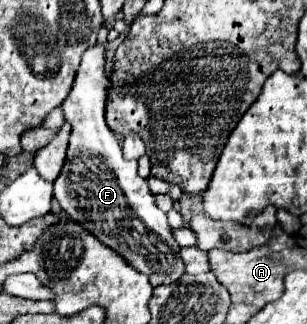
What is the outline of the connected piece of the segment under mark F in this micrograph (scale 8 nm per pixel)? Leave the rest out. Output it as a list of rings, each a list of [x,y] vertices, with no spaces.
[[[94,45],[82,55],[74,87],[62,103],[64,119],[72,125],[66,163],[54,181],[54,197],[70,219],[82,223],[110,249],[118,251],[132,267],[146,273],[152,285],[178,281],[184,273],[180,245],[172,237],[166,213],[158,209],[146,179],[138,175],[138,161],[126,161],[104,121],[106,89],[110,81],[104,73],[104,45]]]

